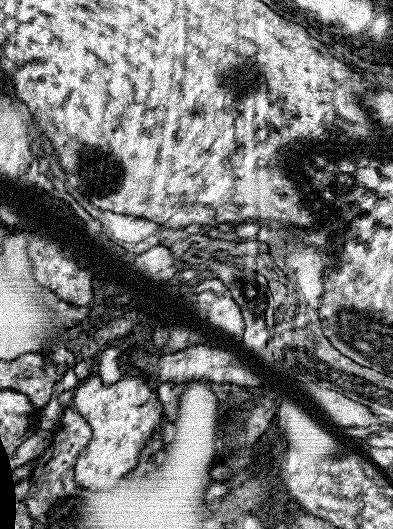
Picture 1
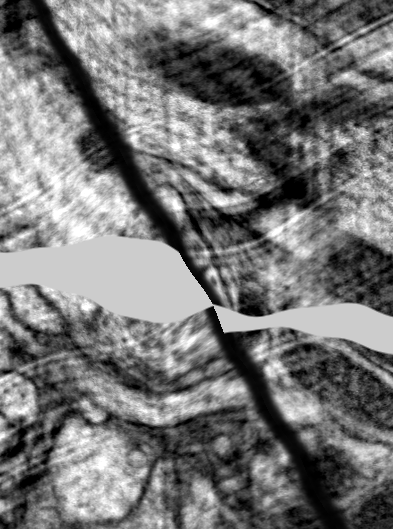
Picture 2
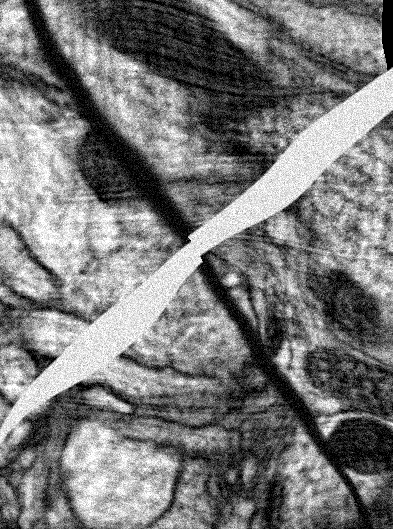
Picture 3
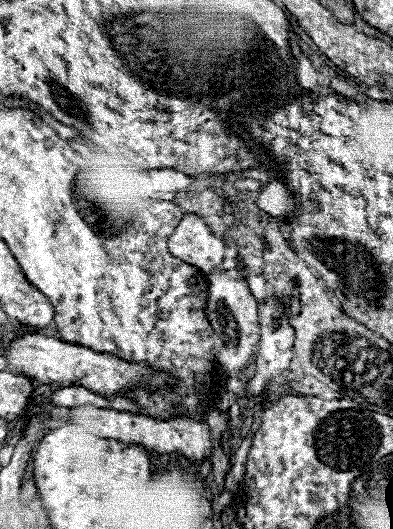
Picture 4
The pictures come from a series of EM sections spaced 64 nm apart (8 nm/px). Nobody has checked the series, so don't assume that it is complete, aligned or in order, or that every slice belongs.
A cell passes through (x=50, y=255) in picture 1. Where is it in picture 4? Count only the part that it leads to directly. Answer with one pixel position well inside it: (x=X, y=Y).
(x=1, y=275)

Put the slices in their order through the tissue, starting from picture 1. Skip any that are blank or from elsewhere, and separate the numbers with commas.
1, 2, 3, 4

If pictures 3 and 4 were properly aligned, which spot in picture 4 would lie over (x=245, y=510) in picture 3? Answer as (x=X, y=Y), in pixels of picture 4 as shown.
(x=218, y=502)

